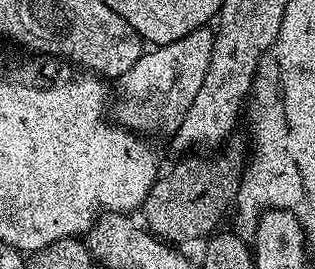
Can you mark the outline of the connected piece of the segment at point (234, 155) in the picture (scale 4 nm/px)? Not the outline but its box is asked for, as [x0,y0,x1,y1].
[142,147,246,245]

